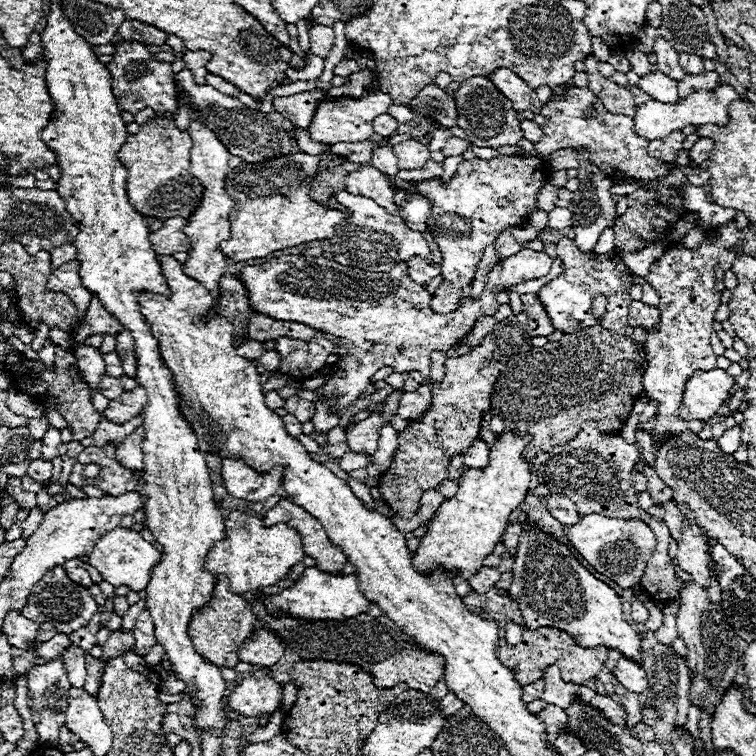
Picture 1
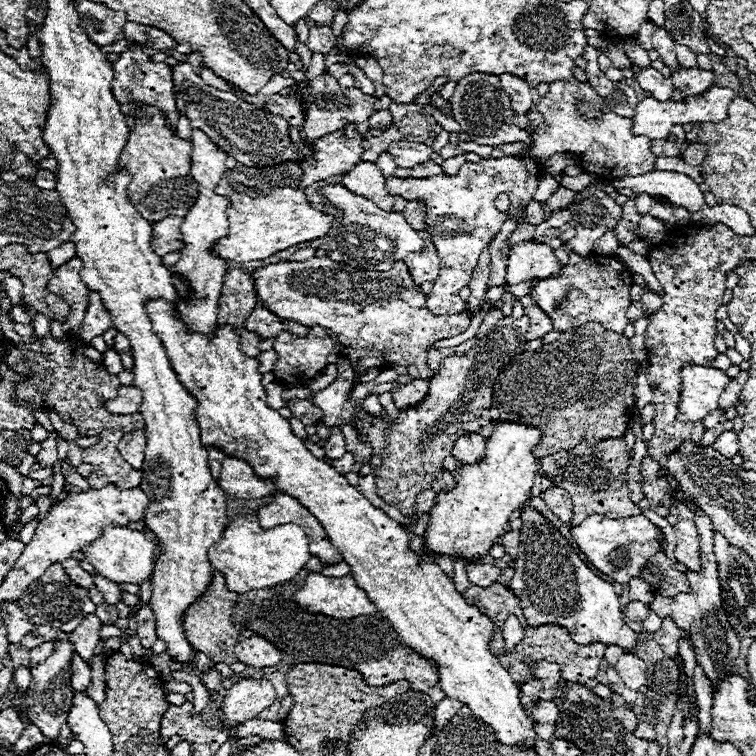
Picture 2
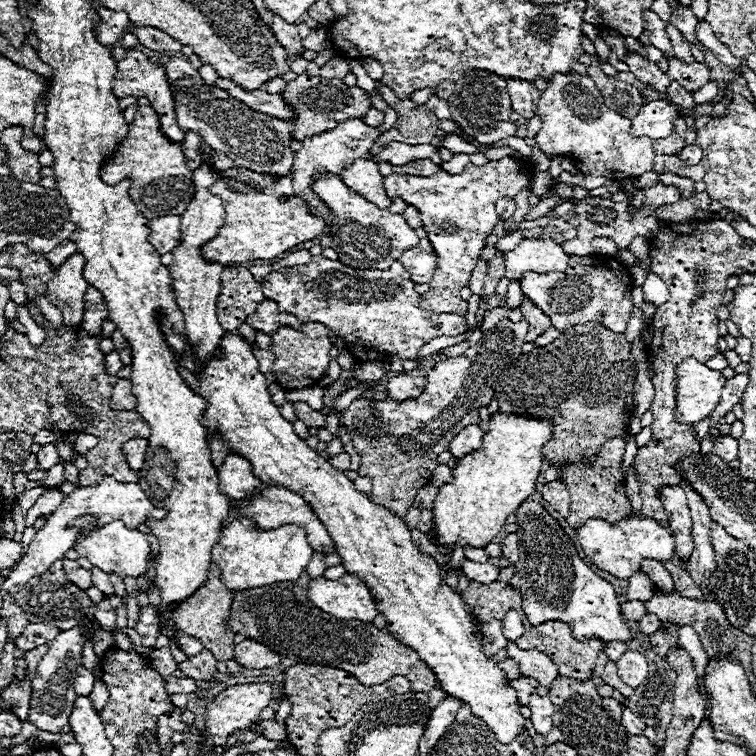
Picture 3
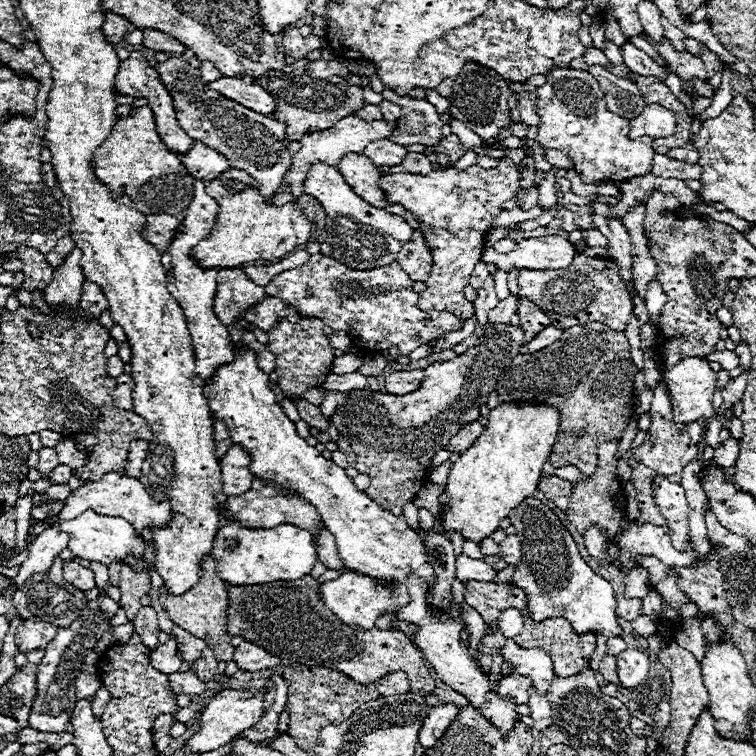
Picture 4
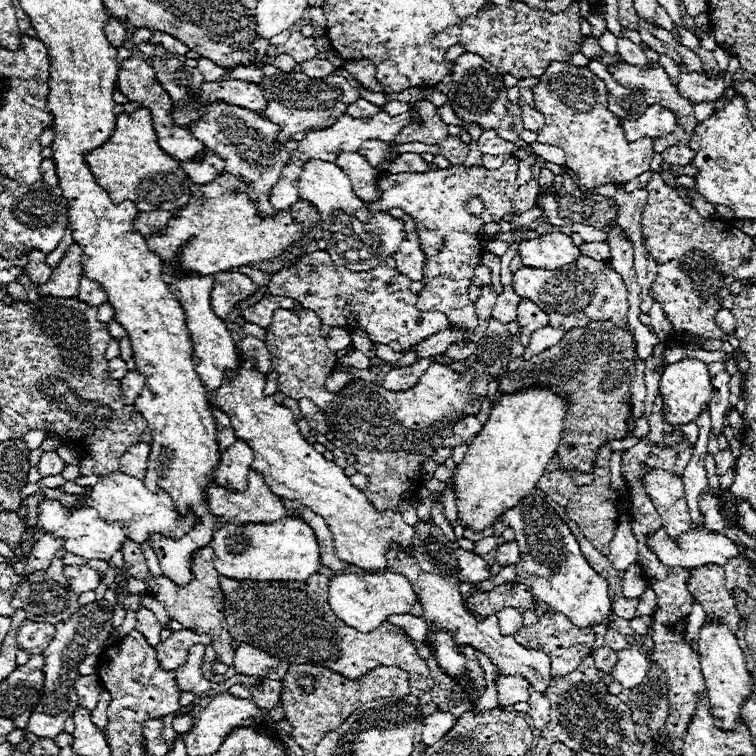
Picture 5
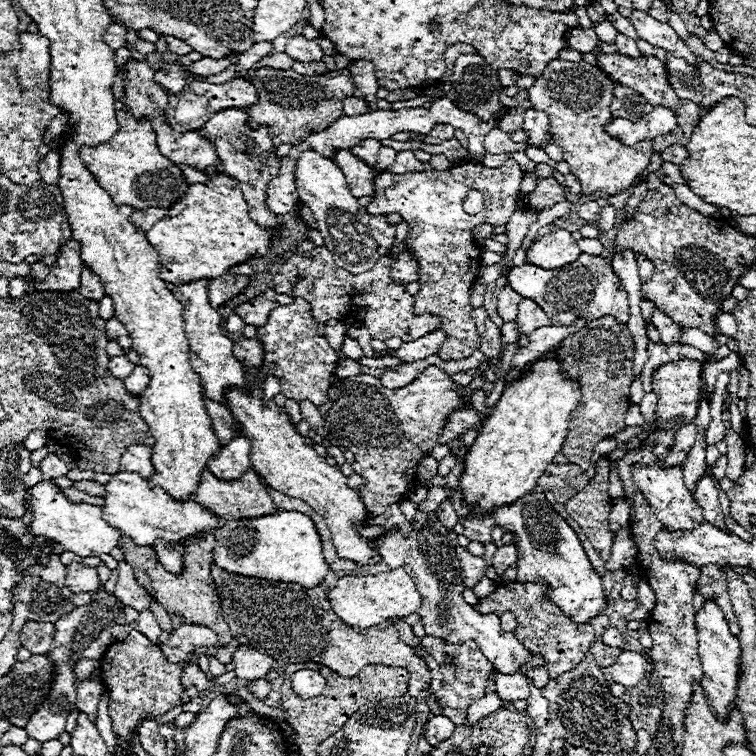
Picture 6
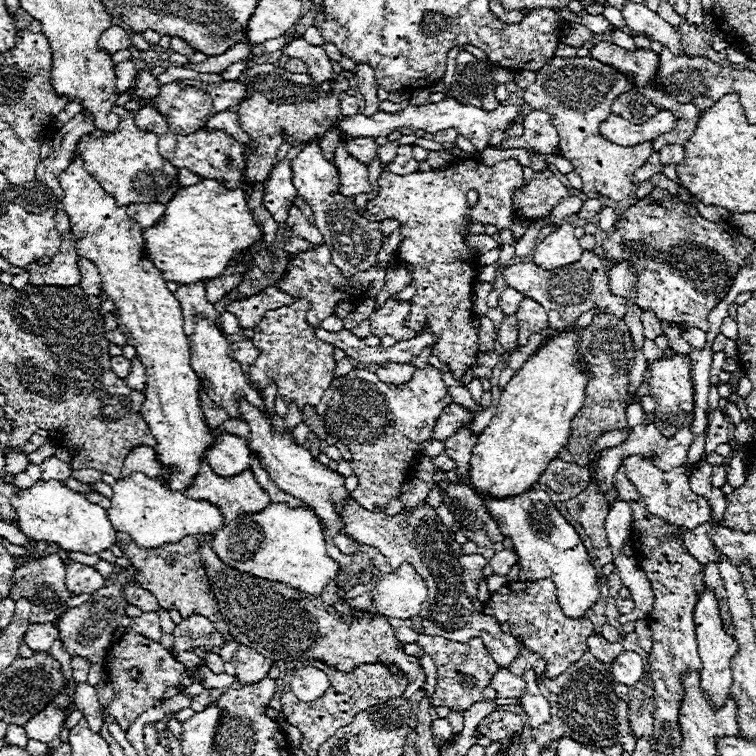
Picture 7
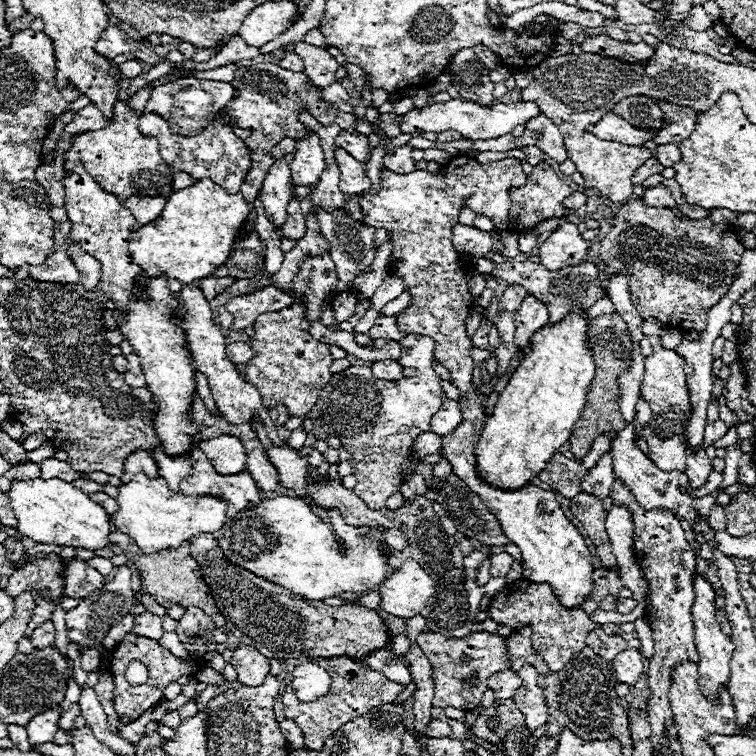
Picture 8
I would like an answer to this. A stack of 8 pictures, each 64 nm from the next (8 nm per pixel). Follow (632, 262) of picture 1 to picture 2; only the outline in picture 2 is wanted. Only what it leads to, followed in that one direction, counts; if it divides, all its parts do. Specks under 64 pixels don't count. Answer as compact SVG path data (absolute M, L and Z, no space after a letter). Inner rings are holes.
M620 246L620 248L616 250L616 258L618 258L632 274L640 274L640 276L648 282L648 286L650 286L654 292L658 292L658 294L662 296L662 288L660 288L658 280L654 280L654 274L652 274L652 268L650 268L648 254L646 254L646 256L634 254L630 248Z

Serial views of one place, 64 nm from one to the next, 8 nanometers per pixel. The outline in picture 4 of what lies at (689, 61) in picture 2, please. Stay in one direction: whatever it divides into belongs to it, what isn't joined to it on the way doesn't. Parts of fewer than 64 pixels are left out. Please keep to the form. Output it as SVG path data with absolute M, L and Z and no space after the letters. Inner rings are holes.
M660 16L660 24L662 24L662 28L664 28L664 34L666 34L666 38L670 40L670 44L674 46L674 50L678 50L678 52L686 52L686 46L684 46L684 32L682 30L678 30L674 24L670 24L664 16Z

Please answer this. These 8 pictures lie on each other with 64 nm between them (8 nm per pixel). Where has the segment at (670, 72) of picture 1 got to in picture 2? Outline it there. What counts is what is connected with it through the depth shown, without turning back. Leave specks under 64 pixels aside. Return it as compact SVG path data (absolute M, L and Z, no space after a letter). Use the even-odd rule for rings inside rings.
M656 28L654 36L652 36L652 46L660 54L660 62L664 62L672 72L676 72L678 62L676 62L676 54L674 54L674 42L664 32L664 28Z

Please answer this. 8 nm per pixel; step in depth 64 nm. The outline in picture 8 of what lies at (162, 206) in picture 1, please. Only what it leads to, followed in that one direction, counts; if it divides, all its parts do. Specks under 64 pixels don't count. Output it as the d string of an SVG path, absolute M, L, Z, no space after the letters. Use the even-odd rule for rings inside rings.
M126 102L114 104L114 122L102 130L84 132L74 138L70 152L64 154L64 169L70 173L76 162L80 160L86 172L106 190L108 194L116 194L120 202L130 196L164 196L168 198L174 188L174 172L158 154L158 140L140 134L138 130L138 114L126 106Z

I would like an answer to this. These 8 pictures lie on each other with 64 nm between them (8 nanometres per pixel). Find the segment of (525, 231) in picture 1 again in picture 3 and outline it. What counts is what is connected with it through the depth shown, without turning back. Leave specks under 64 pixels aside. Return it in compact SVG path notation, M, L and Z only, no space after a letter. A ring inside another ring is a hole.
M514 230L512 234L506 234L504 238L500 238L500 240L496 242L496 248L502 250L502 252L510 252L510 250L514 250L514 246L516 246L520 240L524 240L524 230Z

